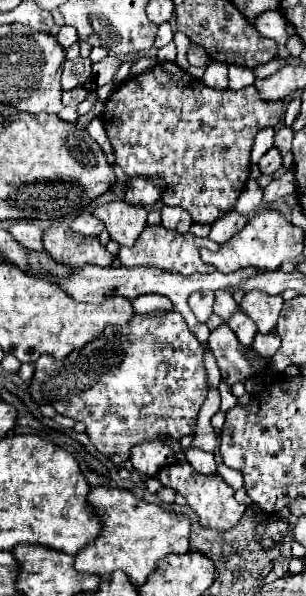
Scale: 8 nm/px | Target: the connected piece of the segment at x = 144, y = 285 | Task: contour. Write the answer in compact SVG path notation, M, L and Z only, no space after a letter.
M87 263L83 267L69 267L67 277L53 277L49 273L41 273L37 277L47 279L55 285L59 285L69 297L73 297L75 301L83 301L83 303L101 303L101 299L105 299L107 295L121 295L127 299L135 299L143 293L157 293L157 295L165 295L171 299L173 307L181 313L182 317L188 325L190 331L196 336L199 342L205 347L206 352L203 357L203 365L207 372L207 383L209 388L217 389L222 381L220 371L217 367L215 357L211 352L208 343L210 330L206 324L201 324L197 321L194 314L191 312L187 297L193 291L217 291L217 289L227 289L231 285L237 285L239 281L245 281L249 275L255 275L257 271L253 269L245 269L245 271L237 271L237 273L193 273L193 275L179 275L179 273L169 273L169 271L157 271L153 267L97 267L93 263Z

